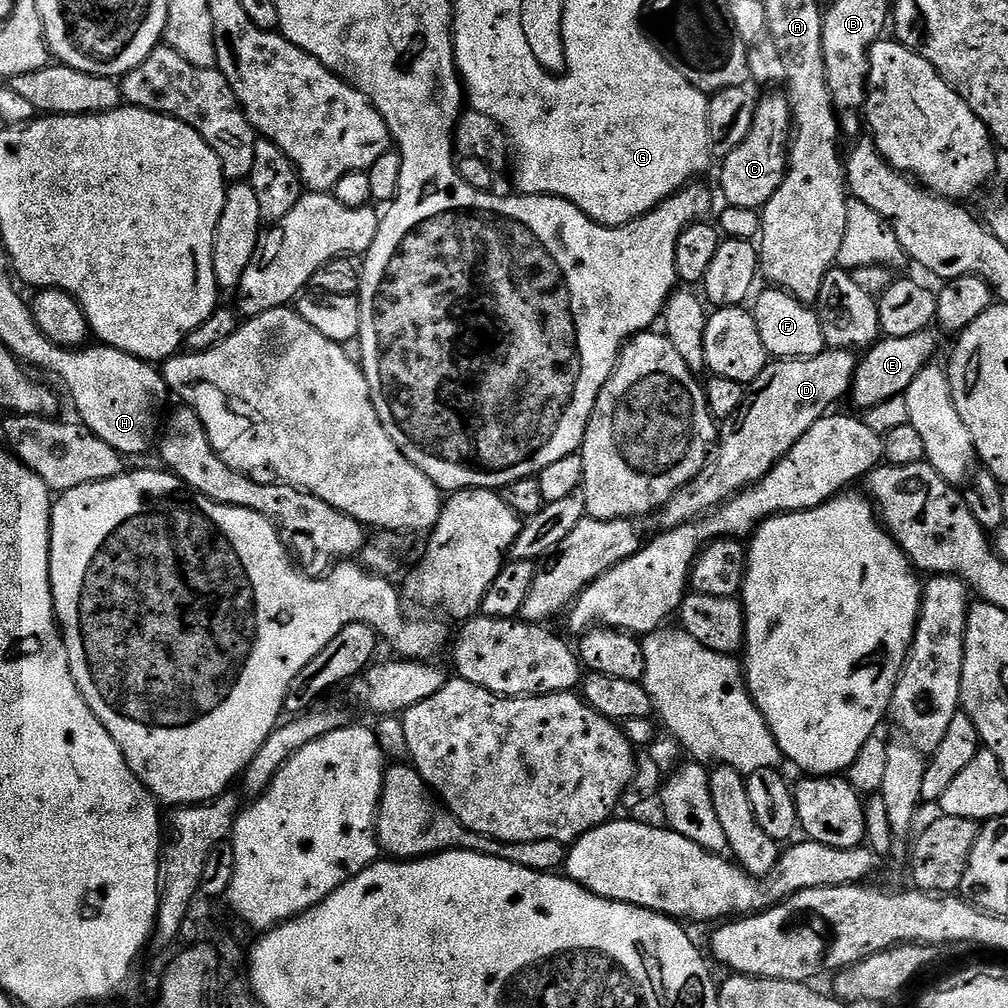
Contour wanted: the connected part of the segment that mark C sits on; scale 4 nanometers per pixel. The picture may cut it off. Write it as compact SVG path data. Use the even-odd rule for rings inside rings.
M772 90L769 96L759 97L754 122L750 126L750 134L729 156L723 157L720 168L720 188L724 191L725 201L743 208L763 209L770 198L774 198L774 190L782 186L785 174L788 173L788 150L790 137L794 131L792 107L783 91Z

